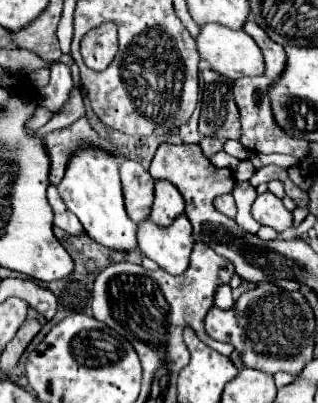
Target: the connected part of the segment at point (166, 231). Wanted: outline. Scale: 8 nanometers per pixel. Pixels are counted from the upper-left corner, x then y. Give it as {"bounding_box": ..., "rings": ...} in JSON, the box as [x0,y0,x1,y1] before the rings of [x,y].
{"bounding_box":[137,214,193,274],"rings":[[[185,214],[177,216],[171,226],[159,226],[145,218],[137,228],[137,242],[141,252],[155,260],[169,274],[181,274],[189,264],[193,248],[191,224]]]}

